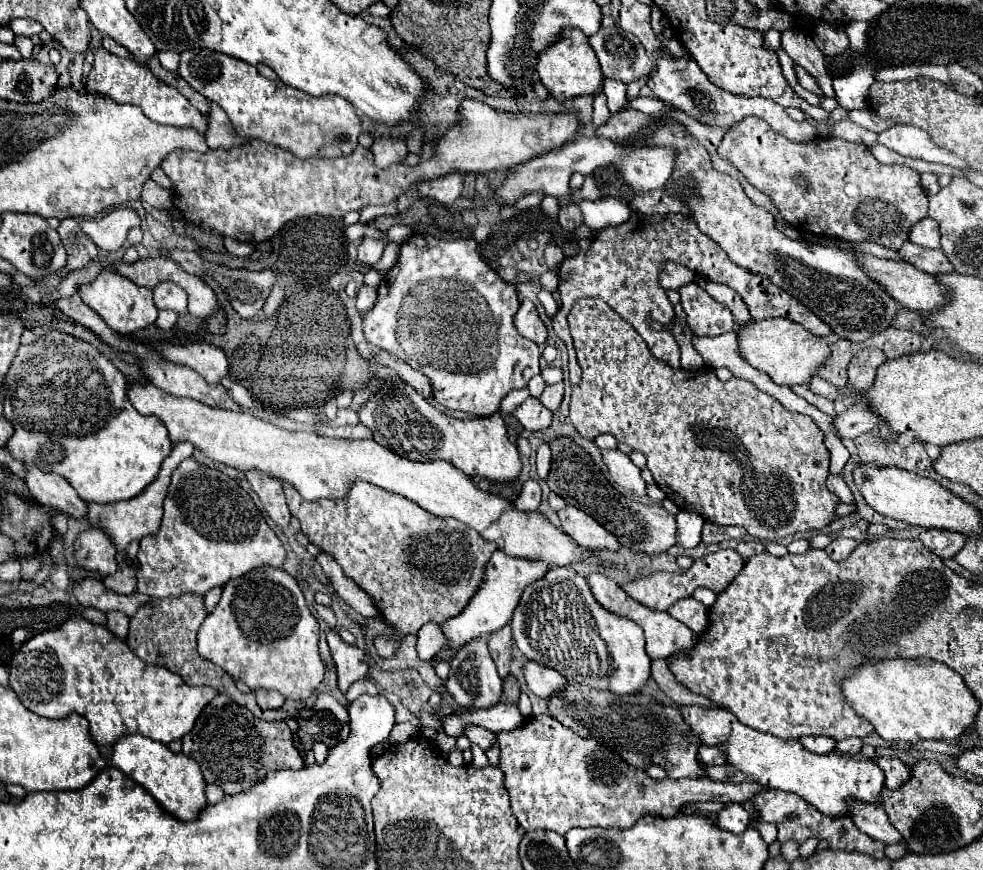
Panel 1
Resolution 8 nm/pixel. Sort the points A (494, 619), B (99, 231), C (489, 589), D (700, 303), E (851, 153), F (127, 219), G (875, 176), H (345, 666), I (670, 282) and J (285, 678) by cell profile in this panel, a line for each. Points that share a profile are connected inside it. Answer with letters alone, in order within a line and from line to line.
A C
B F
D
E G
H
I
J

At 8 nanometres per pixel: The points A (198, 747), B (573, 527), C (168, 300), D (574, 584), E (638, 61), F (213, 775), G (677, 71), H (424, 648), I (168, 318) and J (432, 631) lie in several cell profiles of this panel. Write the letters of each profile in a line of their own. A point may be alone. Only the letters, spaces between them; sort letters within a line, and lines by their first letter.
A F
B
C
D
E
G
H J
I

